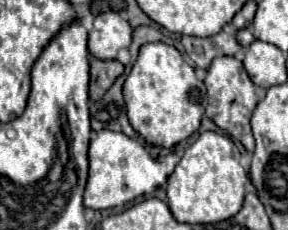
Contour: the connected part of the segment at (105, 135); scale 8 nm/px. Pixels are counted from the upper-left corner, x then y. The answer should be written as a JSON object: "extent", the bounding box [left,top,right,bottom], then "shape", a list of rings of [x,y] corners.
{"extent":[83,129,179,209],"shape":[[[103,129],[95,133],[89,145],[89,179],[83,195],[83,205],[91,209],[111,209],[121,207],[141,195],[149,195],[167,181],[177,161],[179,157],[175,153],[153,159],[143,143],[129,139],[123,133]]]}

